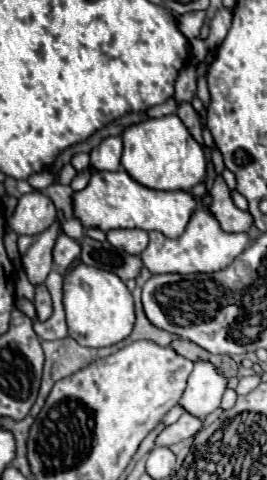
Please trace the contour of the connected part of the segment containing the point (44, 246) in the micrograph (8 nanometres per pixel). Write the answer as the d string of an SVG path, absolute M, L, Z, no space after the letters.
M56 221L44 233L18 237L18 251L32 285L44 283L48 273L52 271L52 263L54 263L52 249L54 249L56 237L60 235L60 229L62 229L62 223Z

